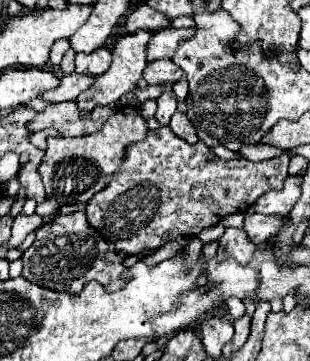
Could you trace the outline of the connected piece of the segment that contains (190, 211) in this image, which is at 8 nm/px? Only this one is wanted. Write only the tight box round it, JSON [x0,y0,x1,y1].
[87,127,289,255]

